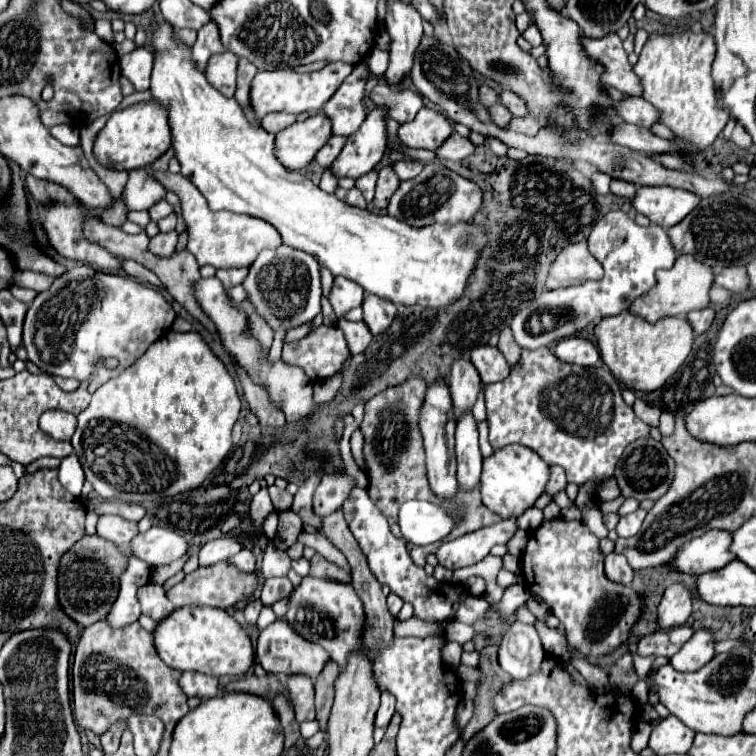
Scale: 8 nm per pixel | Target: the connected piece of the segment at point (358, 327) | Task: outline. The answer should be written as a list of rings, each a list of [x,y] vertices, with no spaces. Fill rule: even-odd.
[[[339,320],[339,328],[343,330],[343,334],[347,338],[347,346],[349,346],[353,356],[363,352],[369,346],[369,342],[373,340],[373,334],[371,334],[371,330],[367,328],[367,324],[363,320],[359,320],[359,322]]]

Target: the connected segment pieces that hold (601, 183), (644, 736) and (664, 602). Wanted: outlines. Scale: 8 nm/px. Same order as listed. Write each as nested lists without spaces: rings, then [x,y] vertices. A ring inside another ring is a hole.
[[[595,172],[595,174],[591,176],[591,182],[593,182],[593,186],[595,186],[595,190],[597,190],[599,194],[609,194],[611,176],[607,176],[607,174],[603,174],[603,172]]]
[[[639,722],[635,732],[633,732],[633,742],[631,742],[631,748],[635,748],[635,752],[641,752],[643,748],[647,748],[649,744],[649,736],[651,736],[651,724],[647,722]]]
[[[679,584],[665,590],[657,606],[657,628],[673,628],[687,622],[691,614],[691,592]]]

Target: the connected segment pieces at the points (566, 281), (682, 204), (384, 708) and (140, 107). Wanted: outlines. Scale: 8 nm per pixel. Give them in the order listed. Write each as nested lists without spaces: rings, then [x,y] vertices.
[[[581,240],[565,246],[557,254],[557,258],[549,268],[545,288],[555,290],[601,278],[603,278],[603,266],[597,262],[595,256],[591,256],[591,252],[587,250],[587,242]]]
[[[639,186],[631,198],[631,206],[639,214],[665,230],[679,224],[679,220],[683,220],[697,204],[699,196],[693,192],[667,186]]]
[[[383,692],[381,694],[381,706],[379,706],[379,712],[375,716],[375,726],[387,728],[393,712],[395,712],[395,696],[391,696],[389,692]]]
[[[151,100],[133,104],[121,112],[113,112],[95,138],[93,156],[101,166],[129,172],[151,166],[169,148],[171,148],[171,134],[167,128],[167,116],[163,108]]]

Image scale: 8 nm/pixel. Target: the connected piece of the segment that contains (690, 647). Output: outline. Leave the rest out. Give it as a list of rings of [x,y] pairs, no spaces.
[[[697,630],[679,654],[671,658],[671,666],[681,672],[695,672],[715,656],[715,634],[711,630]]]

